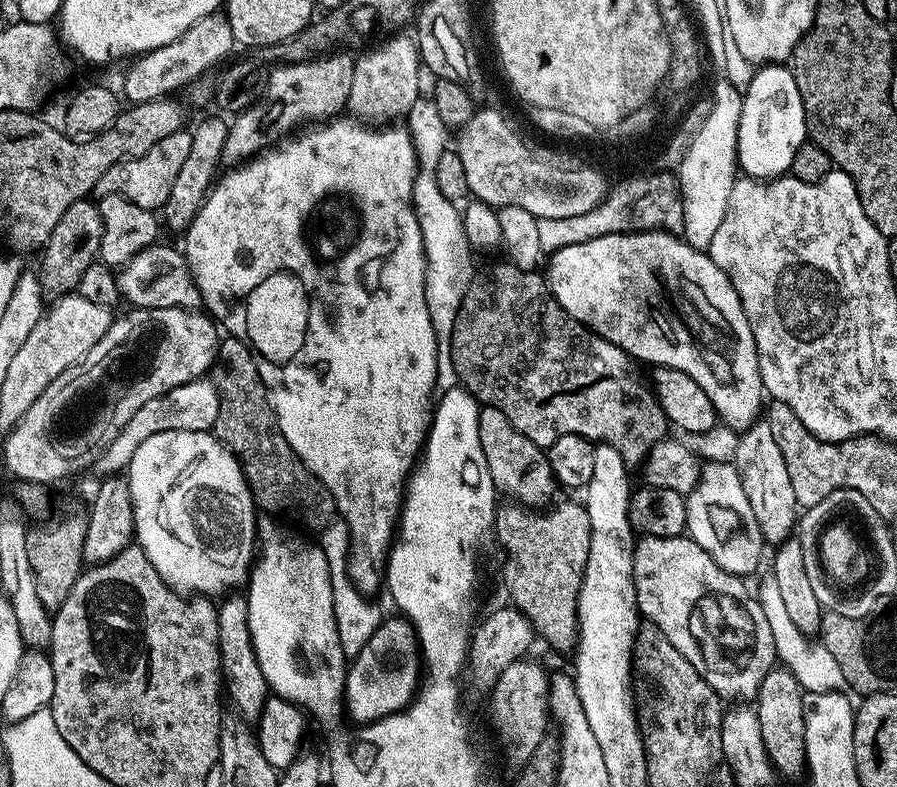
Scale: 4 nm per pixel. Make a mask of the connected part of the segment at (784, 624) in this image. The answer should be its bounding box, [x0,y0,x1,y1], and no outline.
[756,571,864,712]

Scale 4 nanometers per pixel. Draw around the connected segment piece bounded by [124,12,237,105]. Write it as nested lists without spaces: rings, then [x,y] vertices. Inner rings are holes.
[[[212,12],[206,18],[198,18],[182,38],[170,42],[153,52],[137,55],[131,61],[128,73],[124,76],[124,96],[129,105],[157,100],[160,96],[176,94],[194,80],[203,77],[215,64],[223,65],[229,59],[232,48],[237,47],[234,30],[230,30],[227,15]]]

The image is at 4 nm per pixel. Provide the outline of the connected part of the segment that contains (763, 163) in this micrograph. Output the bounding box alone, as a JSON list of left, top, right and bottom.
[736,64,808,182]

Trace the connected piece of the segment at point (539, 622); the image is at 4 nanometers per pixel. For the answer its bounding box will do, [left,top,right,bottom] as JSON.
[494,502,590,653]

